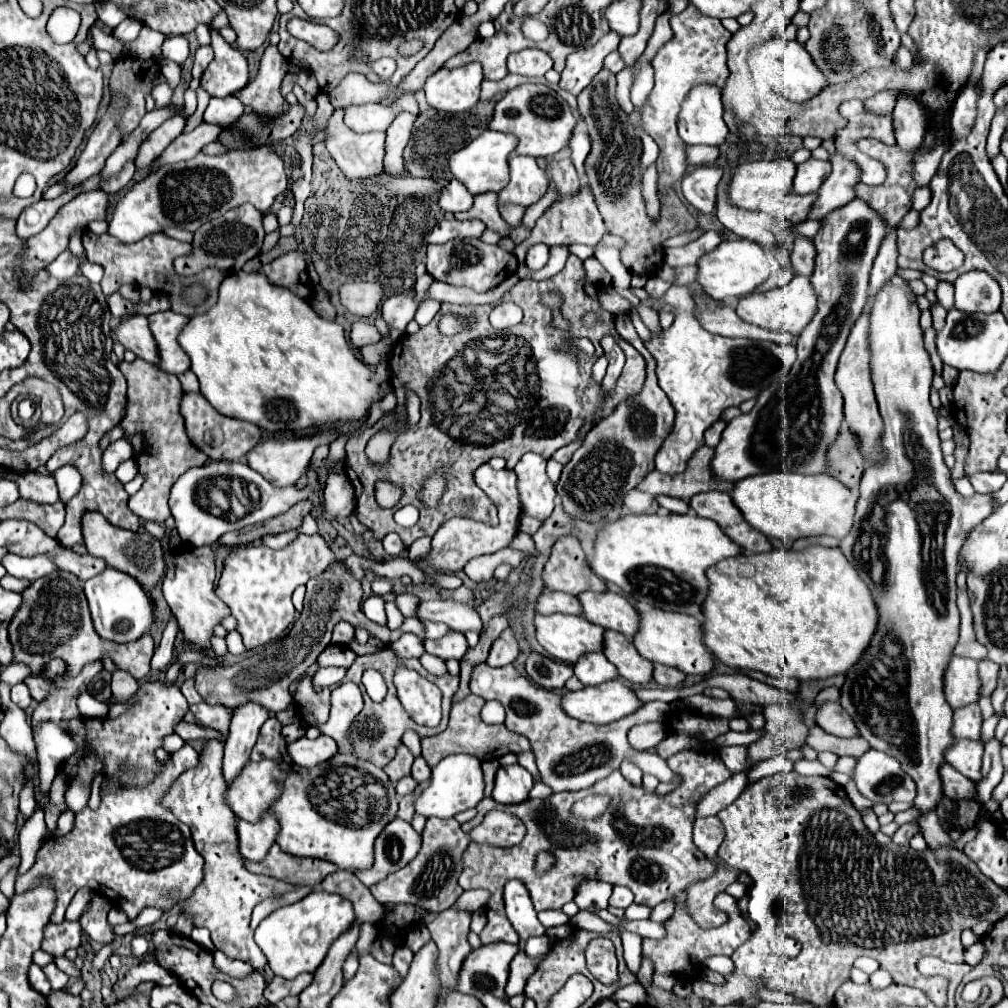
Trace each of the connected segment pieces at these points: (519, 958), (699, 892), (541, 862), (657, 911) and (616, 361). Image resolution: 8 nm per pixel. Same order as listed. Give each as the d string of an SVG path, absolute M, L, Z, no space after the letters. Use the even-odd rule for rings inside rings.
M519 951L513 961L511 961L511 971L509 971L509 983L507 983L507 997L513 997L513 995L519 995L523 993L523 987L527 983L527 979L531 977L531 973L537 971L537 965L541 965L541 961L545 959L547 955L539 957L539 959L531 959L525 951Z
M719 869L719 873L711 875L707 881L699 881L697 885L691 885L691 889L687 889L687 913L699 927L711 929L727 923L727 913L719 911L713 905L713 900L717 893L725 891L725 887L735 879L737 873L727 873L725 869Z
M539 853L537 855L537 871L545 873L555 865L555 855L553 853Z
M667 901L667 903L661 903L659 907L655 907L651 911L651 921L657 921L657 923L665 923L669 917L673 915L673 901Z
M603 337L601 347L603 347L603 351L605 351L605 357L609 359L607 375L605 375L605 379L603 379L603 389L605 389L605 391L611 391L613 385L615 385L615 381L617 381L619 375L621 375L623 365L625 365L625 355L623 355L621 347L615 343L613 337Z

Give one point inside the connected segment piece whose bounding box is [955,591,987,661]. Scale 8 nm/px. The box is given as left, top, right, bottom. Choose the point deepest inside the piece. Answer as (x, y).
(968, 646)

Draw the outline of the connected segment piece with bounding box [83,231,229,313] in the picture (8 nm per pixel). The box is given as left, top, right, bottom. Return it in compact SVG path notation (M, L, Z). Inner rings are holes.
M85 231L83 233L83 247L85 247L87 259L103 265L103 269L105 269L105 275L103 275L103 281L101 281L101 289L103 289L105 295L115 293L123 283L129 283L133 287L149 287L153 293L165 293L167 297L173 297L173 299L169 299L169 303L171 303L171 311L175 311L175 313L183 313L183 301L181 301L181 289L183 287L193 285L193 283L203 283L209 289L209 299L203 305L211 305L217 299L217 289L219 289L221 281L229 275L229 271L221 271L221 269L215 269L215 267L207 267L207 269L203 269L203 273L197 273L197 275L191 275L191 277L177 275L175 269L173 269L173 259L181 257L181 255L189 255L191 243L171 239L165 233L147 235L145 239L127 245L127 243L121 243L119 239L115 239L113 235L109 235L109 233L103 233L99 237L91 231Z

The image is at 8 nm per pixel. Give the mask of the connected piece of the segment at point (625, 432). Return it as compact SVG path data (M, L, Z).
M627 315L617 317L617 329L621 337L629 341L647 361L645 387L639 395L627 399L611 417L605 417L587 433L581 447L573 453L573 459L563 467L557 483L557 495L563 501L563 511L573 519L591 523L607 519L611 511L621 509L625 493L635 489L641 479L655 469L653 459L671 433L675 421L675 411L655 377L655 359L639 339L631 319Z

